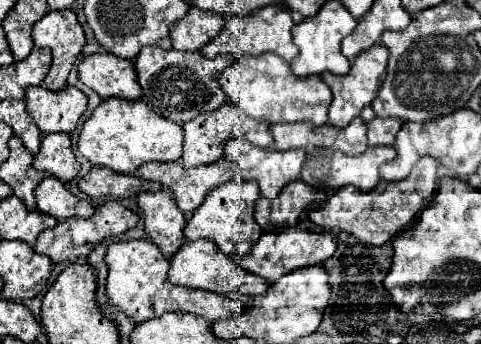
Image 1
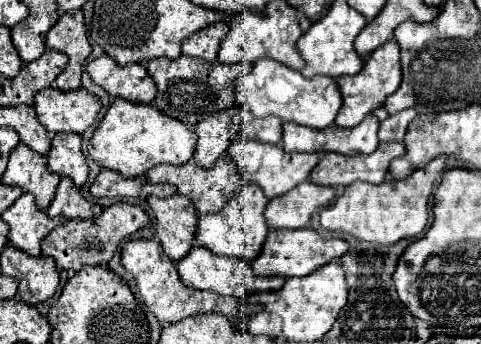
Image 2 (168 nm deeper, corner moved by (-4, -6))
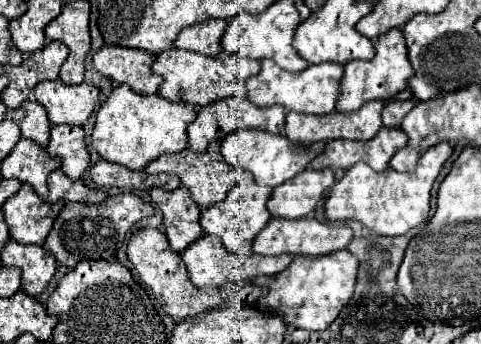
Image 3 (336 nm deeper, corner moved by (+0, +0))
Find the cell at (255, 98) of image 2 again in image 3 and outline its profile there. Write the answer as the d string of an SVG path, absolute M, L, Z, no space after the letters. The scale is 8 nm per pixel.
M262 61L260 75L248 79L248 99L260 107L282 105L288 111L298 111L298 113L312 113L312 115L332 113L336 105L336 97L340 95L338 83L342 73L344 73L342 65L336 65L336 63L310 65L300 73L290 73L280 69L274 61Z

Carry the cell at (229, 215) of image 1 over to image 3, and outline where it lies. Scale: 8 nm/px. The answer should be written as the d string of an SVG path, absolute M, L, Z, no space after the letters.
M246 175L244 179L240 179L226 195L224 201L208 207L206 211L202 211L202 229L206 235L216 235L222 239L224 247L230 253L236 255L248 255L252 253L252 241L254 237L264 229L264 225L270 221L270 213L266 209L266 201L272 193L272 187L268 185L258 185L256 181L252 181L252 175Z

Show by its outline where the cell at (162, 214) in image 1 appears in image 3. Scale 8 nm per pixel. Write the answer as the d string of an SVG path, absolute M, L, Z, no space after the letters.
M180 185L174 191L154 187L150 191L150 197L164 213L164 233L174 251L184 251L202 235L200 209L192 201L188 187Z

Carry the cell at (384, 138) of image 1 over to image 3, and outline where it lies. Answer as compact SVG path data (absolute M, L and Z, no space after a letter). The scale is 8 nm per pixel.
M390 101L384 105L384 111L382 111L382 123L386 127L398 127L402 117L414 107L416 103L414 101Z

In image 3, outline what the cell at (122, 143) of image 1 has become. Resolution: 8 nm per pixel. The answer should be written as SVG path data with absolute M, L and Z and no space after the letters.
M118 85L102 103L92 133L92 147L106 161L120 163L128 169L144 169L150 161L164 153L186 149L186 125L196 119L196 107L172 103L158 93L140 95L128 85Z

